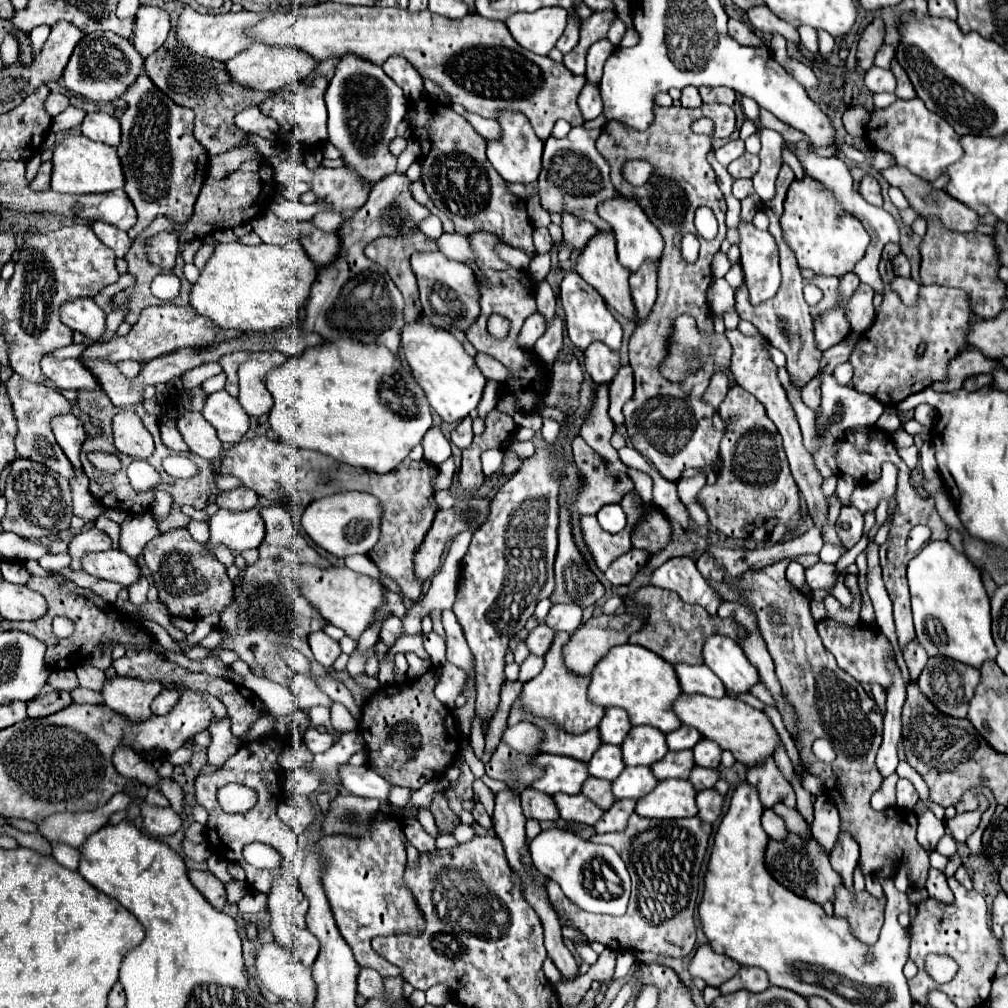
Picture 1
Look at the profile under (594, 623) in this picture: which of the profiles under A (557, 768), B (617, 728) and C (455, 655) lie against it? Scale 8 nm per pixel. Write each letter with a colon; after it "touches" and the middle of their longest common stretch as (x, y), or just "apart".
A: apart
B: apart
C: apart

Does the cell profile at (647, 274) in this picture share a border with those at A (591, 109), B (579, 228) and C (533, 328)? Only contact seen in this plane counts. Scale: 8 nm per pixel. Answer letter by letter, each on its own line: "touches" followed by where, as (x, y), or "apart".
A: apart
B: apart
C: apart

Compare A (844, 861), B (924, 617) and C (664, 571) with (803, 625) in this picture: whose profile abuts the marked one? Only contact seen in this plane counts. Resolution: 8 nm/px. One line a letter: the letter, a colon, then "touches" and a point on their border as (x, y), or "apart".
A: touches (855, 843)
B: apart
C: touches (714, 590)

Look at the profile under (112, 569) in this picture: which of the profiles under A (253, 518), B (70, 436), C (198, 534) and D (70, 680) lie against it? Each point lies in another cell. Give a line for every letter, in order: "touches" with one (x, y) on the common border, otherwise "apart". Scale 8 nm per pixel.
A: apart
B: apart
C: apart
D: apart

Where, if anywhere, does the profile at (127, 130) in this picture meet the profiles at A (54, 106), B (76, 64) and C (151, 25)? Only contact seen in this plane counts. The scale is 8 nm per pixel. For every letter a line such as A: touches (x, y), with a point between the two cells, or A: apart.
A: apart
B: touches (131, 84)
C: apart

